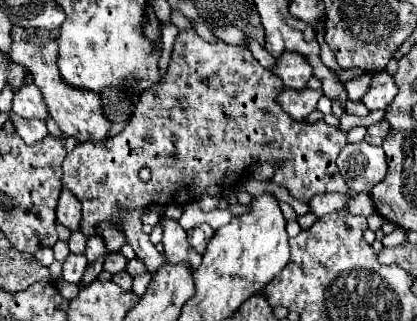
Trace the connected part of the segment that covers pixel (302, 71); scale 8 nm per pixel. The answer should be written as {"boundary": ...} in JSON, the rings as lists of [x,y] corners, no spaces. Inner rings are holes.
{"boundary":[[[286,52],[280,56],[278,66],[274,68],[274,74],[280,76],[284,86],[288,88],[304,88],[308,80],[314,76],[314,68],[306,58],[294,52]]]}

